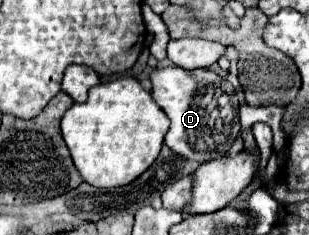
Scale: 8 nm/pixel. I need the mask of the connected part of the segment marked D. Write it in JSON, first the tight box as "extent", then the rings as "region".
{"extent":[150,66,240,162],"region":[[[178,66],[154,68],[150,72],[150,82],[152,98],[170,118],[170,130],[164,144],[188,160],[210,162],[224,156],[240,132],[240,100],[234,86],[210,68],[182,70]]]}

